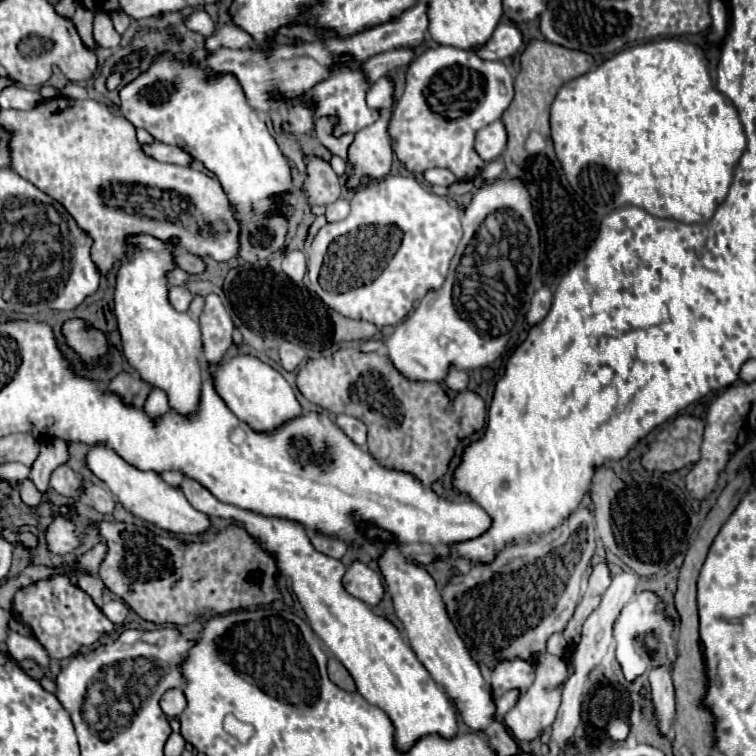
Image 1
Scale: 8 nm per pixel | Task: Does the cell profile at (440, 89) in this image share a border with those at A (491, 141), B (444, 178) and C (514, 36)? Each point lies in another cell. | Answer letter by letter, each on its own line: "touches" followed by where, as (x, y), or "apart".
A: touches (476, 138)
B: touches (442, 167)
C: touches (488, 59)

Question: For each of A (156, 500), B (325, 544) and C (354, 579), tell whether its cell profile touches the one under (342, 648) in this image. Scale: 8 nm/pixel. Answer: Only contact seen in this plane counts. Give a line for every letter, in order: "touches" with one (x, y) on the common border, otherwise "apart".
A: touches (192, 505)
B: touches (317, 550)
C: touches (350, 593)

